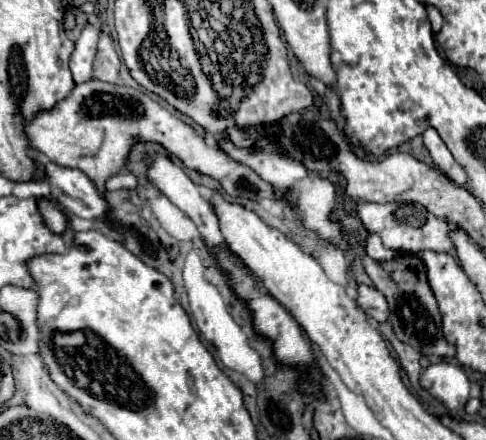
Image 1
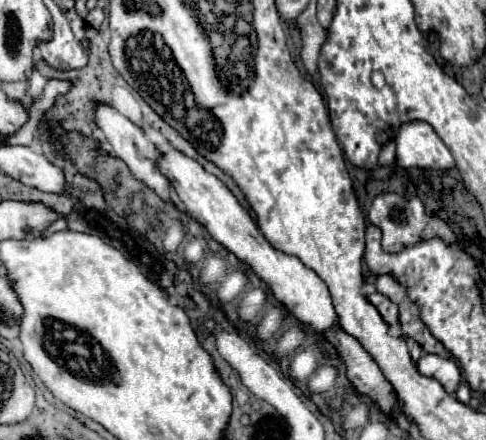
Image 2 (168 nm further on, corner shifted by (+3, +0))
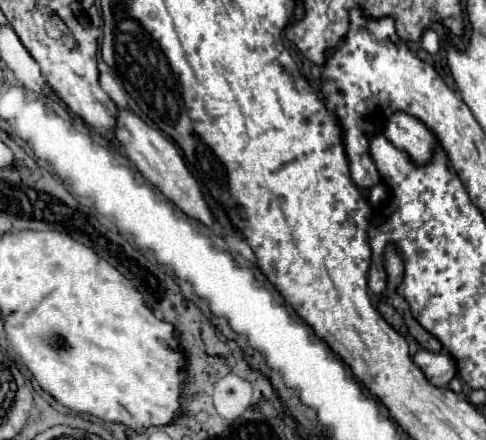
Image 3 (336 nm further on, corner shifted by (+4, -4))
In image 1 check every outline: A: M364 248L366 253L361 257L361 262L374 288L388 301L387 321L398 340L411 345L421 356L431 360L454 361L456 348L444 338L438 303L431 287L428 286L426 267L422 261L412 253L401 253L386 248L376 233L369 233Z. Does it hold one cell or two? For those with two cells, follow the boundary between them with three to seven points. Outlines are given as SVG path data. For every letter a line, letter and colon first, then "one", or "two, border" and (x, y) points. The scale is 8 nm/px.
A: two, border (401, 253), (381, 262), (365, 254)

